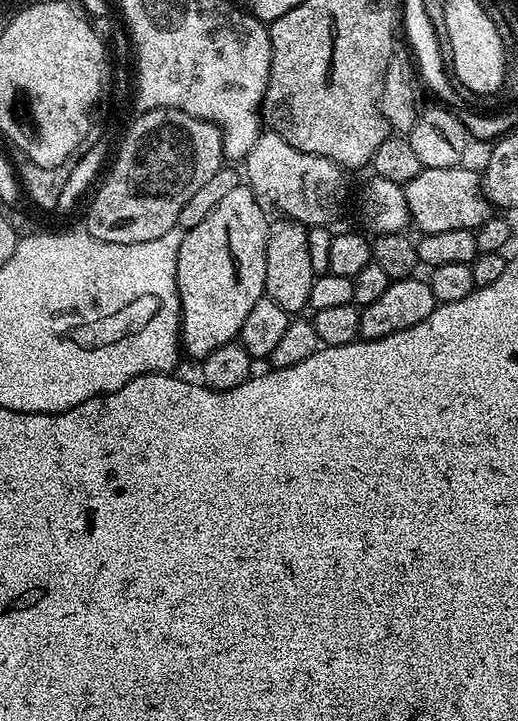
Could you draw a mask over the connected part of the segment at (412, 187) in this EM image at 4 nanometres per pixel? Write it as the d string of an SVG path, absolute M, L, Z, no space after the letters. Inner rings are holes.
M460 164L454 167L423 167L403 187L409 217L421 233L428 235L447 230L475 230L492 215L492 206L484 196L481 173L477 169L474 171L464 167Z

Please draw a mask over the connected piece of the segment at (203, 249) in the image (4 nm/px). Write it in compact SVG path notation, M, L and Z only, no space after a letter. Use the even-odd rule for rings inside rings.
M241 186L230 190L230 194L226 194L226 198L222 198L222 202L218 202L218 206L214 206L214 210L210 210L210 214L206 214L206 218L202 218L202 222L198 222L198 226L187 229L181 235L180 249L178 250L178 258L176 259L176 285L178 286L178 294L180 295L180 342L185 353L188 352L193 356L196 362L199 362L208 356L214 350L218 350L218 346L226 346L233 343L239 337L242 330L242 322L246 322L246 317L250 314L250 309L254 306L254 302L258 302L265 296L264 287L266 286L266 242L268 241L268 225L269 217L264 217L264 212L260 209L261 201L255 192L248 186Z

